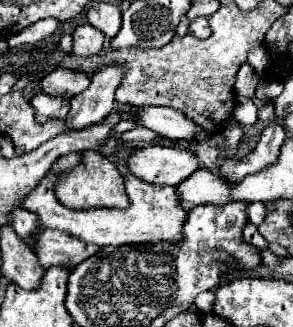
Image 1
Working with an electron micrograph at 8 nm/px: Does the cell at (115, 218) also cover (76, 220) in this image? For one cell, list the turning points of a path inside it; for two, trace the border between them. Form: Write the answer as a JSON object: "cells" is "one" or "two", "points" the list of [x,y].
{"cells":"one","points":[[96,219]]}

